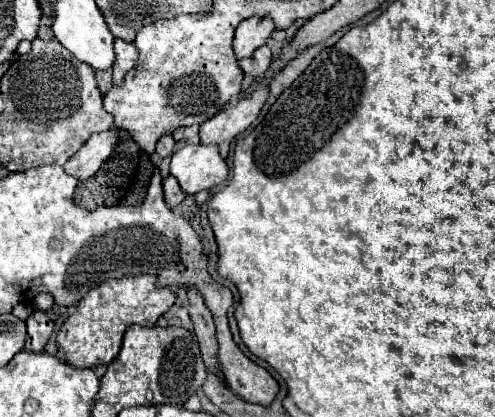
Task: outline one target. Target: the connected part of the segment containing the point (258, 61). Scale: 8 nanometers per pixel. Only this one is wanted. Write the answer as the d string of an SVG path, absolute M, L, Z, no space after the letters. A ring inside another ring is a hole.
M262 46L262 48L258 48L258 50L252 54L252 58L244 58L244 60L240 60L238 64L240 64L240 68L242 68L244 74L262 76L262 74L268 70L270 62L272 62L272 52L270 52L268 46Z

